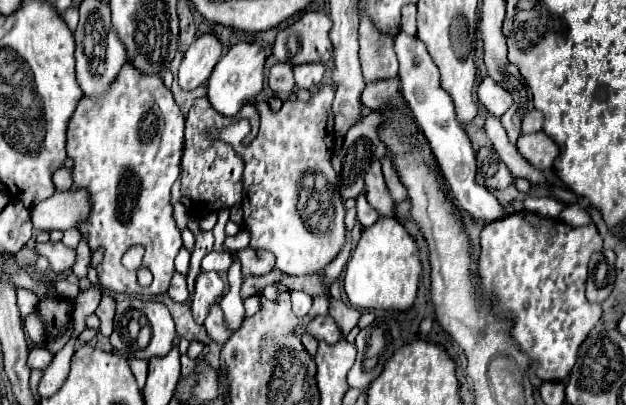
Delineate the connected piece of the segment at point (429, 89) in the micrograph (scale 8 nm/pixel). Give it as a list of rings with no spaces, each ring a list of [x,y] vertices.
[[[400,32],[396,36],[396,54],[400,60],[400,92],[402,92],[404,100],[408,102],[418,126],[426,134],[426,140],[428,140],[434,156],[438,158],[438,164],[448,180],[448,186],[450,186],[454,198],[458,200],[458,206],[464,212],[468,212],[472,220],[480,220],[486,224],[498,220],[504,212],[504,206],[498,202],[498,198],[486,186],[478,186],[474,180],[476,152],[470,144],[468,134],[456,120],[450,94],[444,92],[440,86],[438,68],[430,68],[430,54],[426,52],[426,46],[416,36],[408,36],[406,32]]]

